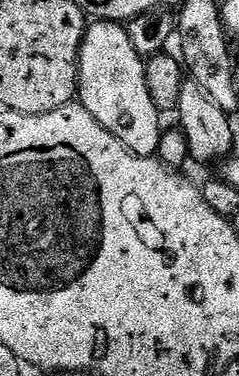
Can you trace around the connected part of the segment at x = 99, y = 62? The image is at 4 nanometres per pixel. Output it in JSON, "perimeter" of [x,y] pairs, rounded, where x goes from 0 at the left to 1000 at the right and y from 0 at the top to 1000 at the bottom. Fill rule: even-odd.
{"perimeter":[[[389,56],[356,74],[339,160],[322,186],[322,247],[356,287],[431,343],[448,343],[556,412],[603,423],[653,415],[682,356],[678,298],[661,295],[615,239],[611,160],[548,120],[536,80],[502,61]]]}

